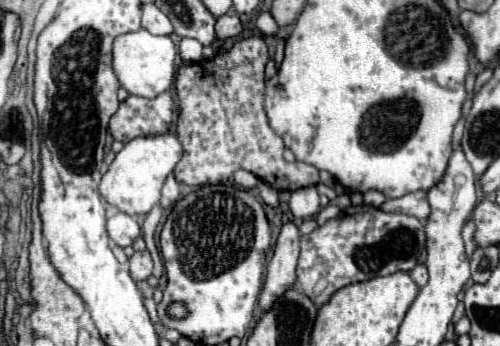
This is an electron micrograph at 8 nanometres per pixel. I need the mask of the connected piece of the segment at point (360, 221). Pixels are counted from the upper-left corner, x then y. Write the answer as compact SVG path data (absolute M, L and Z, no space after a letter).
M351 205L313 233L301 235L297 281L313 303L323 305L345 285L397 271L411 271L417 263L425 261L425 255L425 225L417 217L385 213L371 205Z

